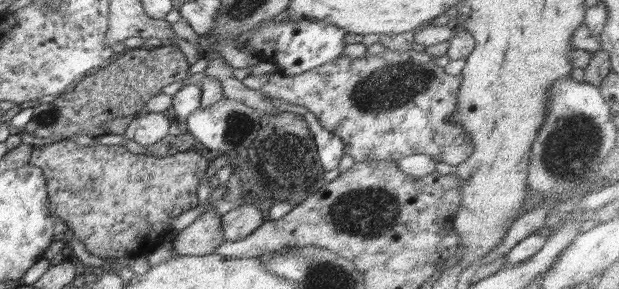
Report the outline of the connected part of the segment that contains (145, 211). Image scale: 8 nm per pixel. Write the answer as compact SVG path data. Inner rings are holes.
M72 139L58 140L42 146L34 145L30 156L29 164L40 167L46 177L50 214L66 222L74 232L74 238L86 246L88 253L101 258L146 256L157 248L160 234L166 231L172 220L200 205L196 192L210 165L210 156L202 149L190 149L160 158L147 154L134 155L121 145L80 146Z

